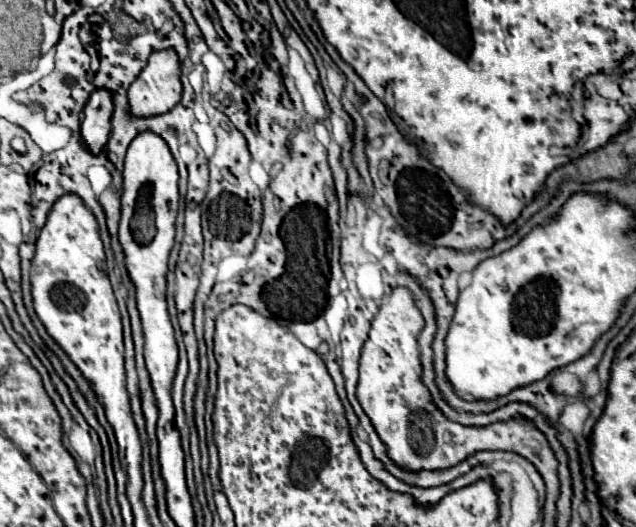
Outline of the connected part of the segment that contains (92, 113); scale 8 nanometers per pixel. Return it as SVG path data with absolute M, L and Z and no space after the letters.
M97 89L91 95L89 103L85 105L83 113L85 117L81 121L81 141L93 155L99 155L111 131L111 123L109 123L113 113L111 95L105 93L105 89Z

